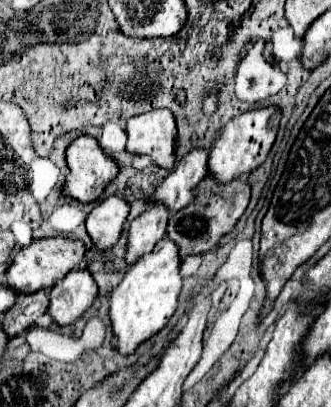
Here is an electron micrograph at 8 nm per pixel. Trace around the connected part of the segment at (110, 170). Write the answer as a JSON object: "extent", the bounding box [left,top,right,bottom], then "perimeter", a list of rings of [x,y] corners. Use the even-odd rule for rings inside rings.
{"extent":[64,135,118,203],"perimeter":[[[92,135],[76,137],[66,149],[68,177],[64,195],[82,203],[96,201],[104,187],[118,175],[118,163],[108,157]]]}

